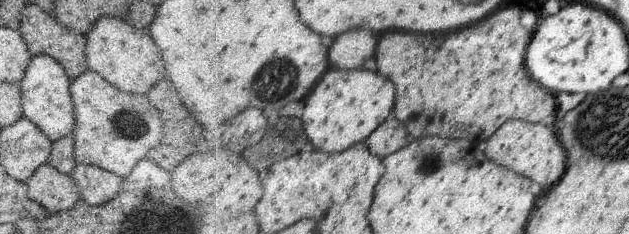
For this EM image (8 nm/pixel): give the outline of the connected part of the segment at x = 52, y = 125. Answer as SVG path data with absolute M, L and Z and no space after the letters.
M38 54L30 61L24 78L19 83L22 92L20 101L22 116L30 119L52 144L72 135L75 129L76 121L70 94L70 82L64 69L51 56Z

